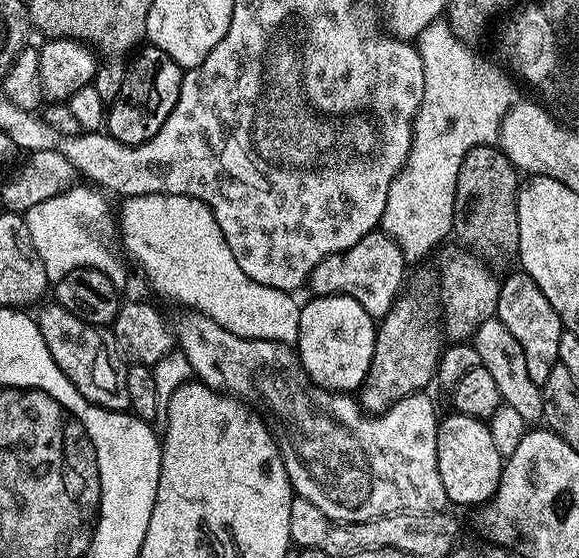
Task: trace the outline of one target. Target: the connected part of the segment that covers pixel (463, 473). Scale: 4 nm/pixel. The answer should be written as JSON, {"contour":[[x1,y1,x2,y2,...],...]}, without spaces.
{"contour":[[451,412,438,423,436,435,436,463,440,471,440,483,444,483,447,502,453,505,481,507,493,497,502,478,504,458,492,440,487,422,463,413]]}

